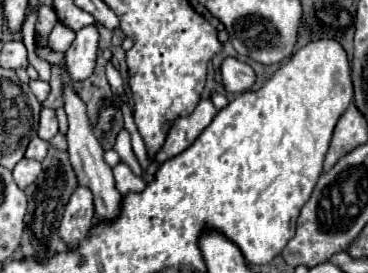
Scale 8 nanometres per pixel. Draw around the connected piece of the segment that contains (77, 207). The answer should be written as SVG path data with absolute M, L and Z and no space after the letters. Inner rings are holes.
M77 188L65 208L65 214L59 226L61 240L69 248L75 248L79 242L83 242L89 236L93 216L95 216L95 210L93 210L89 188Z

